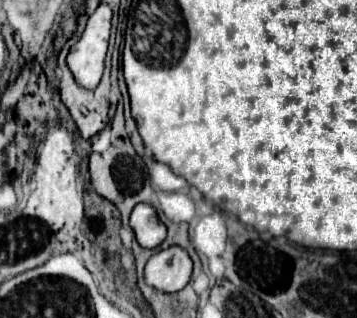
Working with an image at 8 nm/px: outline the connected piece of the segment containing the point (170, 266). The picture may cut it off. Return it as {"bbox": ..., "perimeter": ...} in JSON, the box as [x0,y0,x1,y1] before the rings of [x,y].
{"bbox":[145,246,191,294],"perimeter":[[[171,246],[151,256],[145,268],[145,282],[159,292],[173,294],[189,284],[191,268],[189,254],[179,246]]]}

